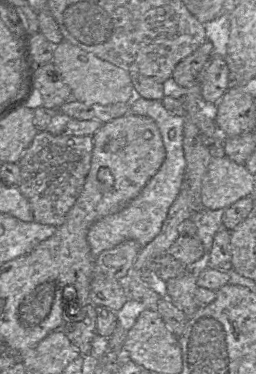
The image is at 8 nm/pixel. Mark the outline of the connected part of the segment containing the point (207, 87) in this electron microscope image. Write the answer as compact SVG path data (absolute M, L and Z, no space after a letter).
M213 55L199 77L204 101L217 104L229 89L229 68L225 59Z

